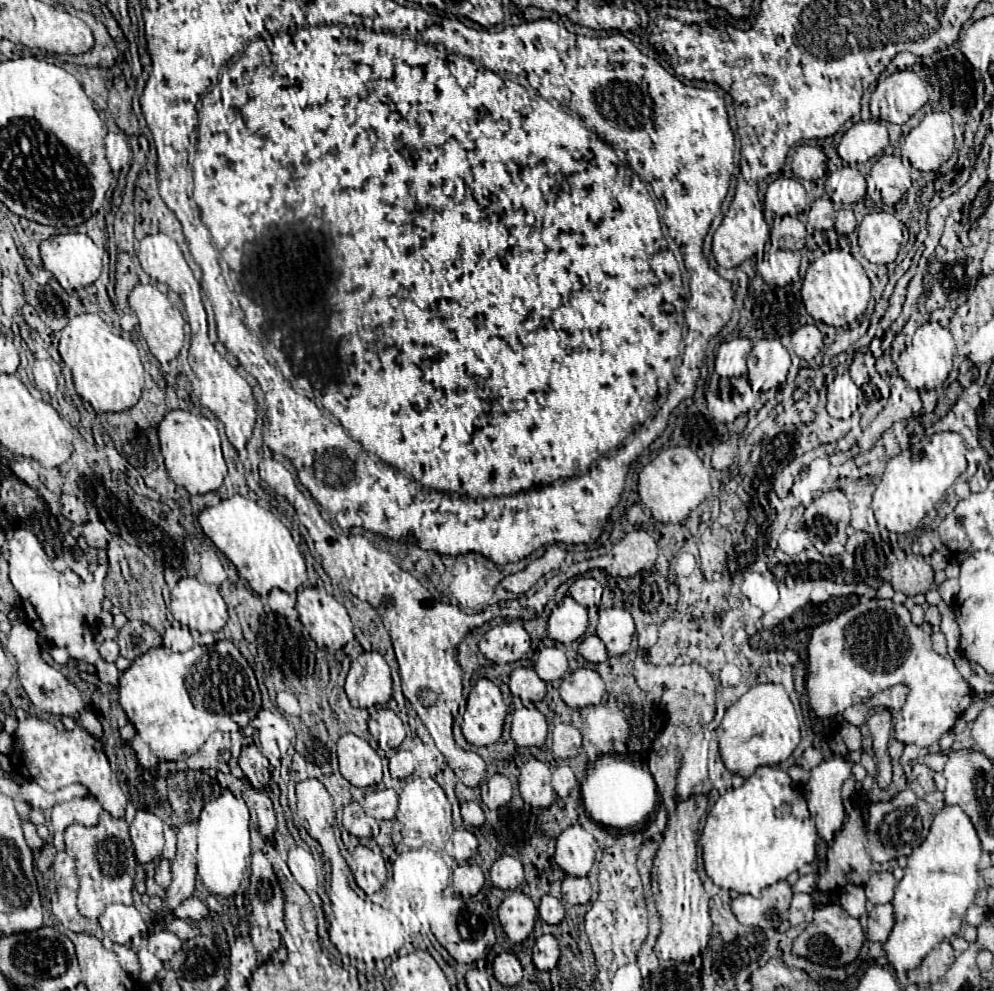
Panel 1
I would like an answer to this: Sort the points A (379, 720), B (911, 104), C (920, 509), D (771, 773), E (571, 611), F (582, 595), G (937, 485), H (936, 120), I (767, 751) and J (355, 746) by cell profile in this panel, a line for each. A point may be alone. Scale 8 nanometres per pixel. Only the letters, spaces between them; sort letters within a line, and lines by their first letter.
A
B
C G
D
E
F
H
I
J

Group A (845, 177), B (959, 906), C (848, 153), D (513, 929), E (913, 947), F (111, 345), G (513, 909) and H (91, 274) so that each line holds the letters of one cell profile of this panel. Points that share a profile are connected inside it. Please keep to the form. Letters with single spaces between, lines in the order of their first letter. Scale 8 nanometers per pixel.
A
B E
C
D G
F
H

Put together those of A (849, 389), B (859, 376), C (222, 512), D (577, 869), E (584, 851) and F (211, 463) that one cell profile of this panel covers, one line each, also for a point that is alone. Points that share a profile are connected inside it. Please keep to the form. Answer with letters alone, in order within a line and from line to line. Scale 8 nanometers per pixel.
A
B
C
D E
F

